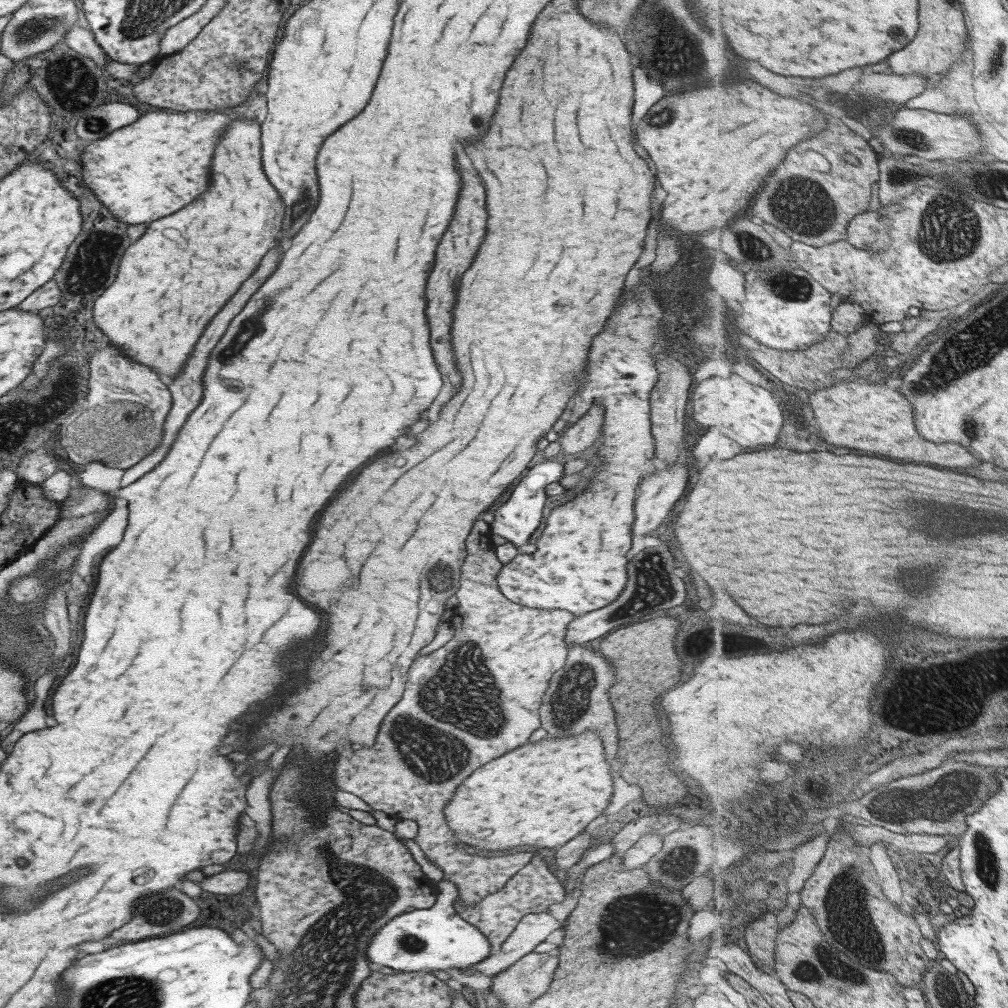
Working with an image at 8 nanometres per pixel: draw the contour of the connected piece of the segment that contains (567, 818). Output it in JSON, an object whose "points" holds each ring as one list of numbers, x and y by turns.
{"points":[[583,732,583,734,577,734,577,736,571,736,571,738,551,738,546,737,535,743,525,743,502,754,500,757,494,758,492,761,486,762,484,765,479,766,477,770,473,770,473,774,469,774,461,786,457,786,457,792,453,792,451,800,445,804,442,808,444,814,444,821,447,826,453,831,457,840,466,843,469,846,473,846,477,852,485,852,485,850,509,850,509,848,519,848,519,846,535,846,535,848,556,848,565,844,567,841,577,837,582,828,586,826,593,818,597,818,601,814,602,810,606,810,605,807,610,802,610,796,613,790,612,776,614,772,609,769,605,758,603,758,603,748,601,748,601,742,597,738,595,732]]}

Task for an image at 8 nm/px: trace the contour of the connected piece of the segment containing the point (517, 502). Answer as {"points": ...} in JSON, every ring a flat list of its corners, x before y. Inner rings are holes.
{"points":[[536,460,537,465,534,465,529,471,522,476,521,480,517,482,515,488,511,490,509,498,501,504,496,510,493,510,493,520,488,524,490,533,497,534,501,538,512,542,516,548,523,546,527,543,527,539,535,528,539,526,539,520,541,520,541,510,543,505,547,503,548,497,545,495,545,486,555,482,561,474,563,463,557,463,557,460,548,461]]}

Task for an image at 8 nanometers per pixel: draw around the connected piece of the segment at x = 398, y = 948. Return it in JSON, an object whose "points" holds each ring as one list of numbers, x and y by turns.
{"points":[[440,879,436,885,435,902,426,909,402,912,389,919,370,936,365,954,371,964,387,966,401,973,457,970,481,962,491,953,490,942,474,926,462,919,452,902,457,889,449,880]]}

